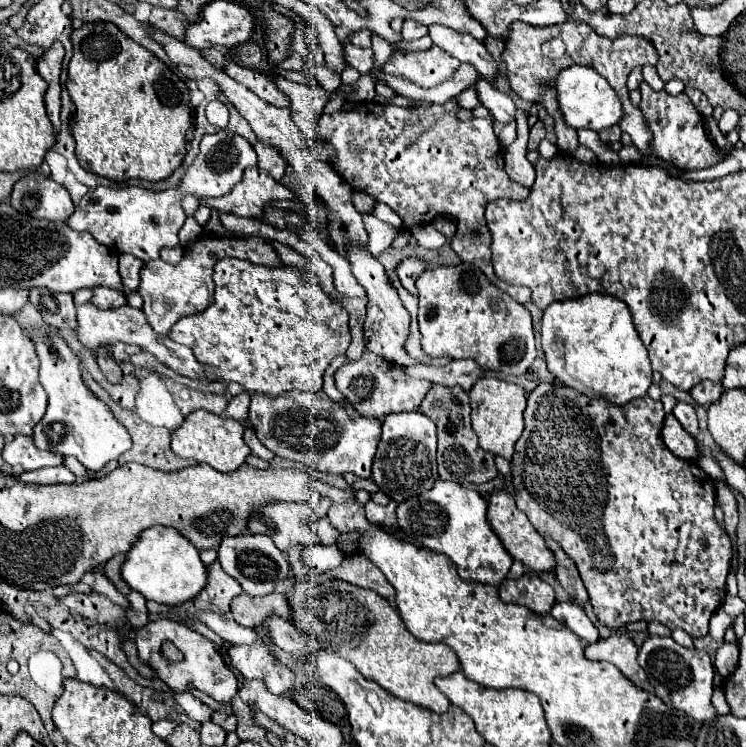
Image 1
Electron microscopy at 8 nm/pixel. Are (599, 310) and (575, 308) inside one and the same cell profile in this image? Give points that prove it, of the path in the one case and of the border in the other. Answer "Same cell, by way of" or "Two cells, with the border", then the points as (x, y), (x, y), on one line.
Same cell, by way of (587, 311)

